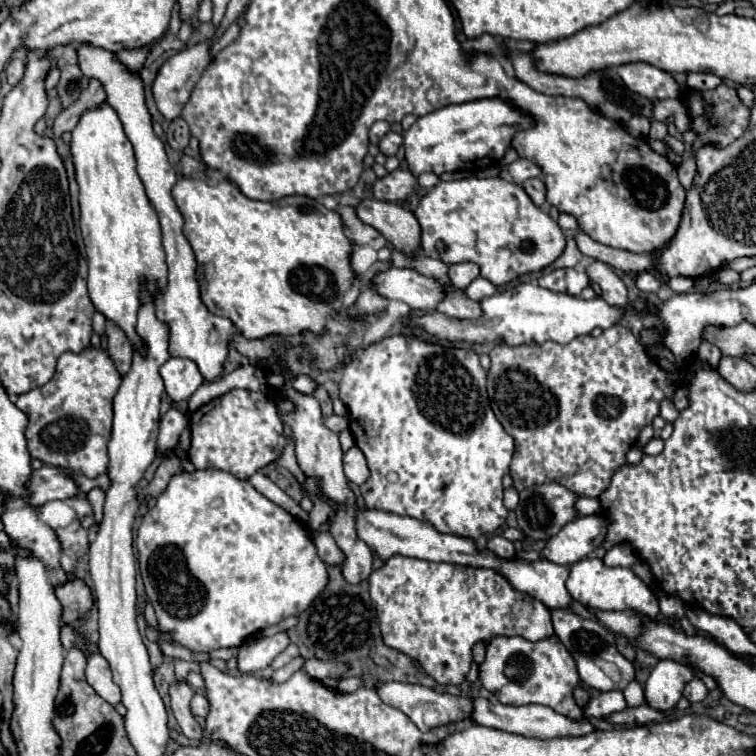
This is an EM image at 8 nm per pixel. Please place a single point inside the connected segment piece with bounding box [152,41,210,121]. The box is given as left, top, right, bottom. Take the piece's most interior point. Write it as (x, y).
(178, 76)

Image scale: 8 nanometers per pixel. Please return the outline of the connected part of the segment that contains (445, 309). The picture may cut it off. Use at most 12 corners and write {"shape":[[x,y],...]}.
{"shape":[[448,289],[436,307],[452,319],[474,321],[482,317],[478,301],[470,301],[458,289]]}

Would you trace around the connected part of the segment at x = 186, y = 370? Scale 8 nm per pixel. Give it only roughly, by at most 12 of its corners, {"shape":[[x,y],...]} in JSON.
{"shape":[[170,357],[160,367],[176,403],[204,381],[196,363]]}

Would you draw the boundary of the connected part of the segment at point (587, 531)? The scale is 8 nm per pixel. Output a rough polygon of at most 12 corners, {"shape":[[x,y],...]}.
{"shape":[[578,515],[546,541],[542,559],[572,565],[602,545],[606,521]]}

